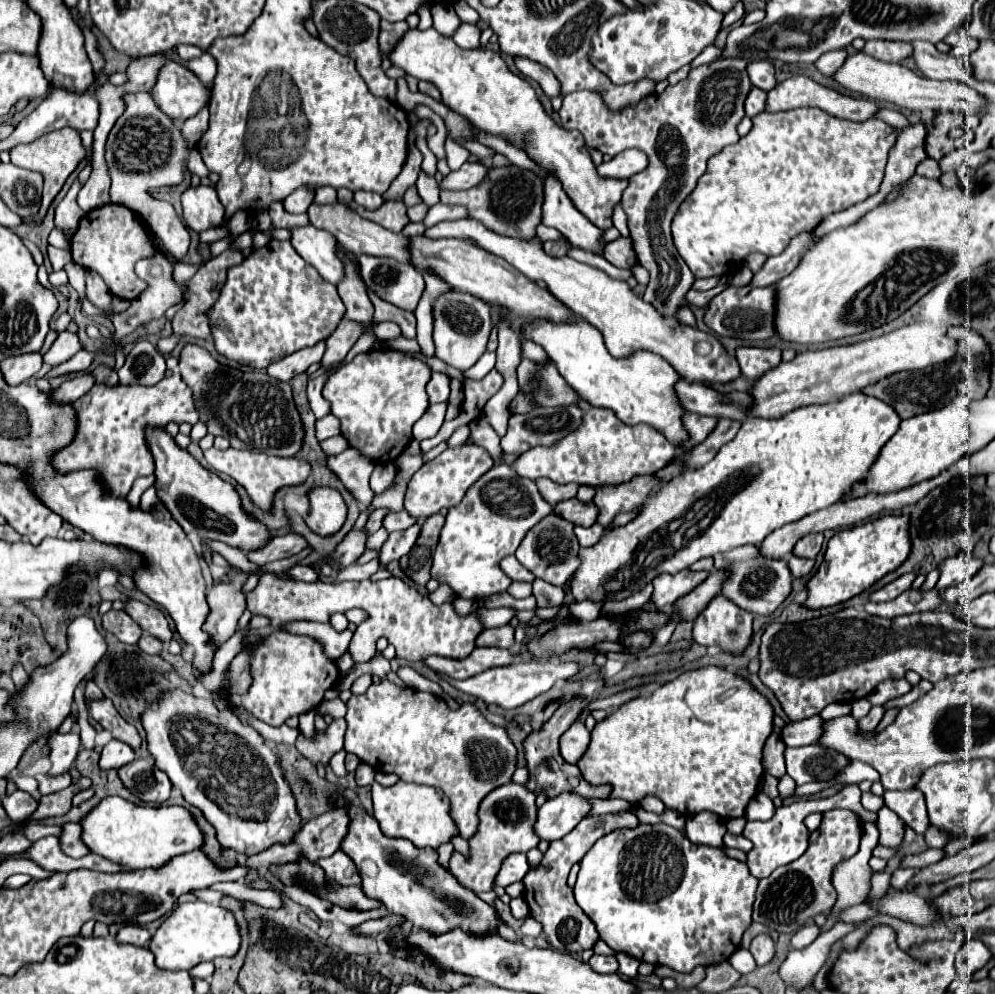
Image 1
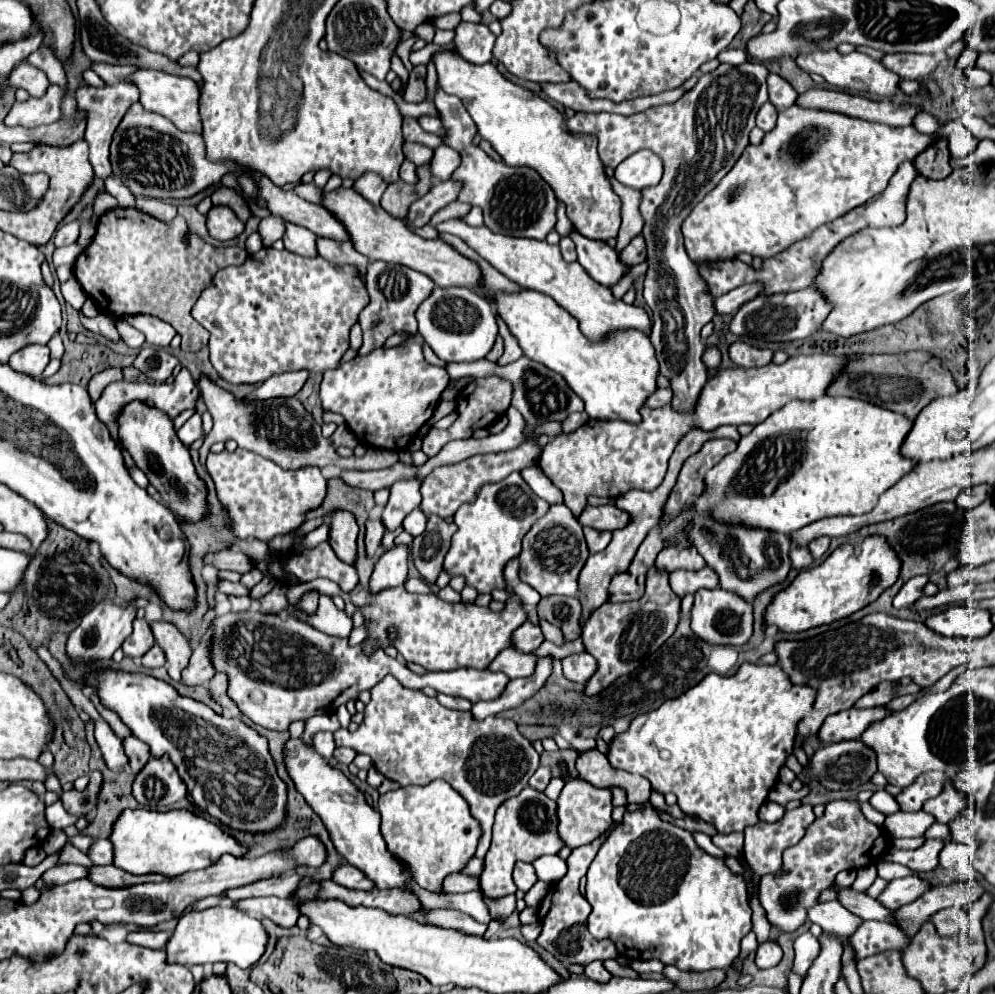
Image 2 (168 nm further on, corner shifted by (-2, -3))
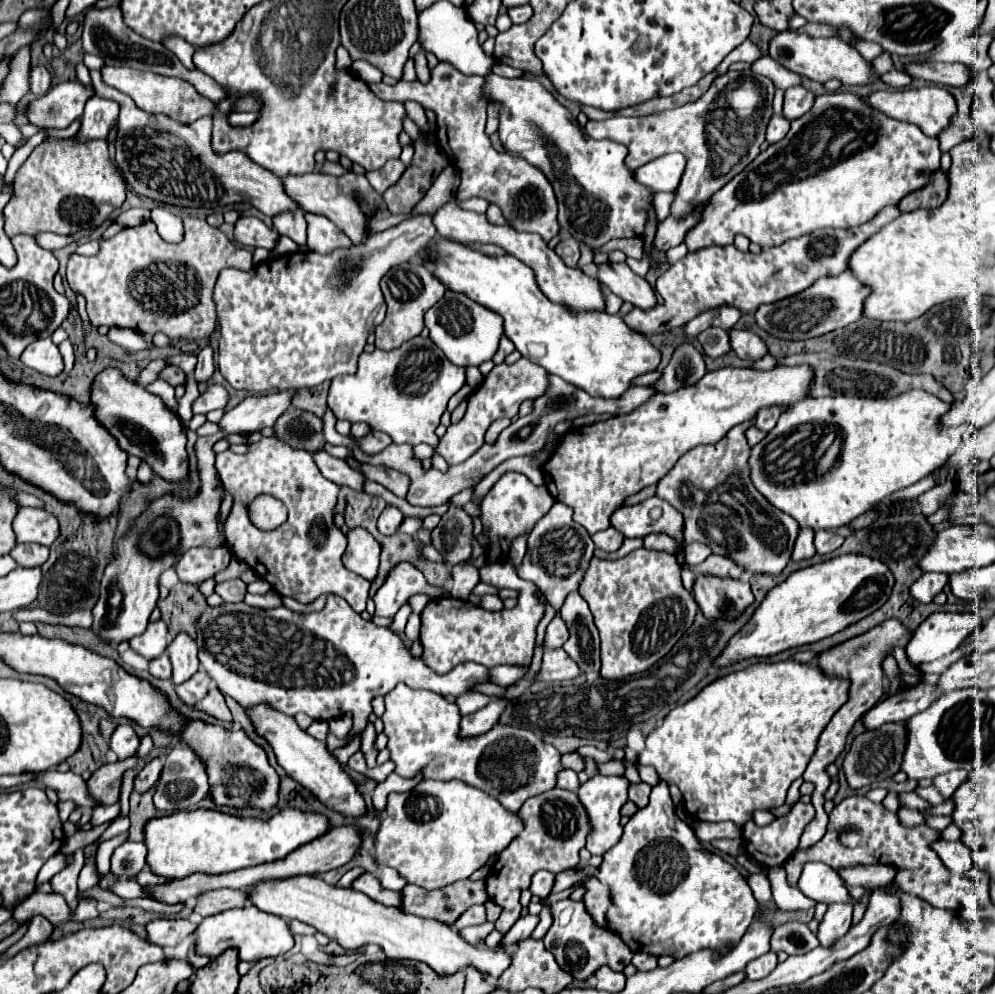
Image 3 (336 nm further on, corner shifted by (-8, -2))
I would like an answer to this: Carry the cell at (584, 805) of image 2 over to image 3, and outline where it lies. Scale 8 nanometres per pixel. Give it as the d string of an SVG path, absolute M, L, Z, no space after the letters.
M595 775L595 777L587 779L587 783L583 783L577 789L579 801L583 803L587 817L589 817L589 823L591 823L591 831L587 835L587 845L585 845L591 851L591 855L603 855L607 849L611 849L621 839L619 809L627 801L627 785L629 785L629 781L625 777Z

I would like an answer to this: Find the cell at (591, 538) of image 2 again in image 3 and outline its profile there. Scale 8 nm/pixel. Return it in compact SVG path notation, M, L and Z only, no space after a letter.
M609 527L607 531L599 531L593 535L593 543L603 549L603 551L617 551L623 543L623 535L619 531L615 531L613 527Z

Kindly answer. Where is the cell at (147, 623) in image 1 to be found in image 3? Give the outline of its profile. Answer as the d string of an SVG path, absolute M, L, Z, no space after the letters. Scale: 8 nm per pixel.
M177 633L175 639L167 647L169 659L173 663L173 683L181 685L187 681L197 669L199 669L199 659L197 659L197 643L187 635L187 633Z

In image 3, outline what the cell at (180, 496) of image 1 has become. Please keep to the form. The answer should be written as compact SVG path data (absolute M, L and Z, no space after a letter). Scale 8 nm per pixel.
M105 369L99 373L91 389L97 419L119 441L123 451L141 457L141 461L145 461L153 473L165 481L177 483L189 479L189 457L185 449L187 433L175 411L171 411L157 395L151 395L143 387L125 379L119 369Z

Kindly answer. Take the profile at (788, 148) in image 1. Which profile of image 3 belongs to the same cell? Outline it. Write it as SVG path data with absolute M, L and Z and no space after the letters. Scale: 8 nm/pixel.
M823 93L813 107L799 119L791 121L789 133L759 153L737 177L721 187L707 203L699 227L687 231L685 245L689 251L699 251L713 245L731 245L737 235L745 235L761 247L775 247L787 239L795 239L825 227L855 227L875 217L889 203L899 203L907 193L917 191L927 183L921 171L939 167L939 141L923 135L911 123L895 121L861 101L853 93Z

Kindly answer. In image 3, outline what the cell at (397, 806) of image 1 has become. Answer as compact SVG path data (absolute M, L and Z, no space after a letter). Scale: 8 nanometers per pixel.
M421 781L407 793L391 793L387 797L387 807L381 817L381 827L375 837L375 859L381 865L389 865L407 879L407 883L419 885L423 889L447 887L455 881L467 879L473 871L483 867L489 855L503 851L515 835L523 829L521 819L503 809L491 795L465 785L463 781Z

